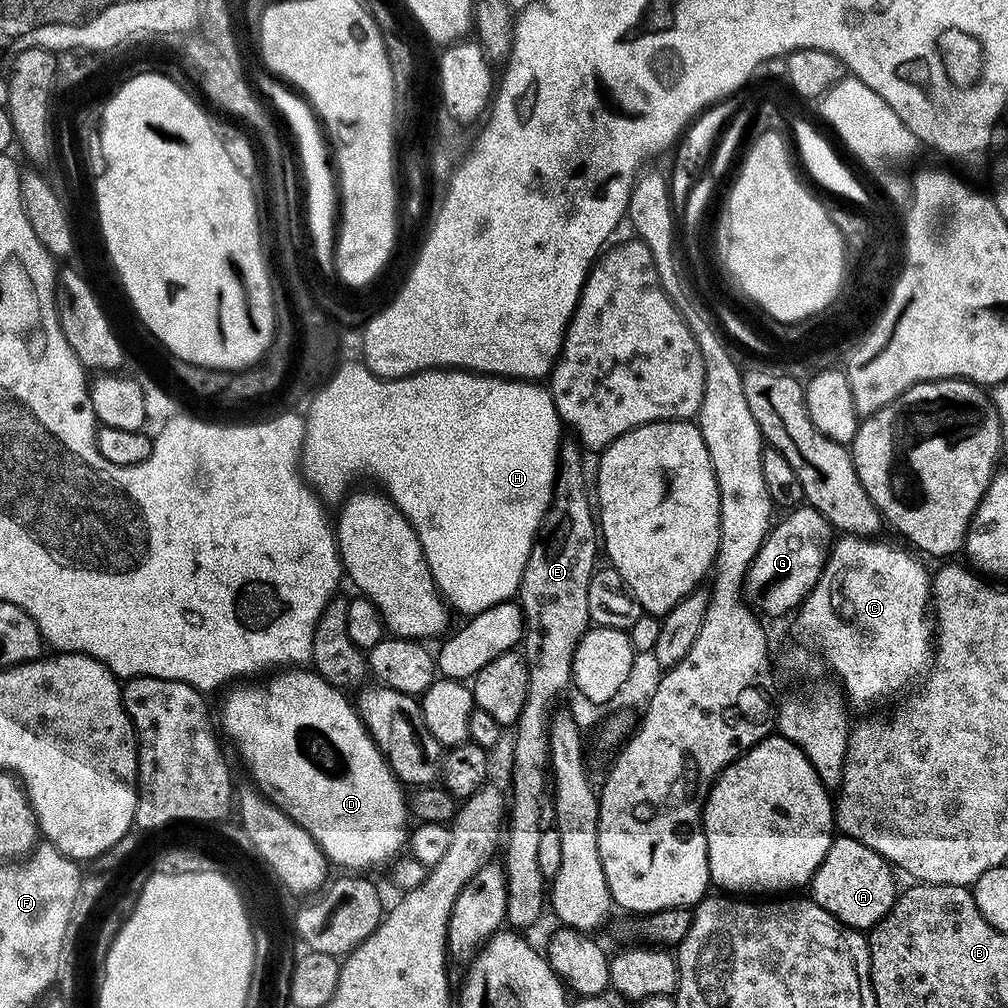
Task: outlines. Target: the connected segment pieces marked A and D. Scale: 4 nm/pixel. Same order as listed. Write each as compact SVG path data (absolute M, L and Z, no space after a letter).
M837 835L826 850L826 858L822 858L818 870L812 875L810 899L848 927L871 930L896 902L898 887L891 871L888 861L870 850L870 846L849 836Z
M292 666L289 667L287 670L280 670L272 675L276 674L277 676L272 676L269 678L268 684L244 684L248 682L240 682L237 683L235 686L232 686L237 686L237 688L229 687L227 689L227 691L229 690L229 692L226 693L224 696L224 705L222 705L220 708L220 724L222 727L224 727L225 734L228 735L230 739L232 739L233 746L236 747L238 751L240 751L240 760L242 763L245 764L246 767L248 767L248 772L250 775L252 775L253 781L251 780L251 783L255 785L257 789L263 790L266 793L267 799L278 804L280 809L287 816L289 816L292 821L295 822L295 824L297 824L298 826L302 826L305 830L307 830L308 833L311 834L312 837L314 837L315 840L318 842L318 846L324 851L325 856L328 857L329 861L331 861L333 865L341 864L341 866L344 868L376 868L379 866L379 864L386 863L387 860L390 859L391 856L394 855L400 847L403 846L404 848L406 844L406 830L404 834L404 827L406 827L408 824L408 812L410 816L410 808L407 808L407 806L404 805L405 789L402 787L400 781L396 779L396 775L392 773L392 768L390 767L390 765L384 761L384 756L376 748L376 744L372 740L372 735L364 729L364 724L362 723L362 721L360 721L360 715L356 713L353 701L349 699L349 697L347 700L347 698L344 697L347 695L345 695L345 693L341 691L341 689L334 687L332 684L327 684L327 682L323 680L322 677L317 674L315 670L305 670L303 667L300 666Z

